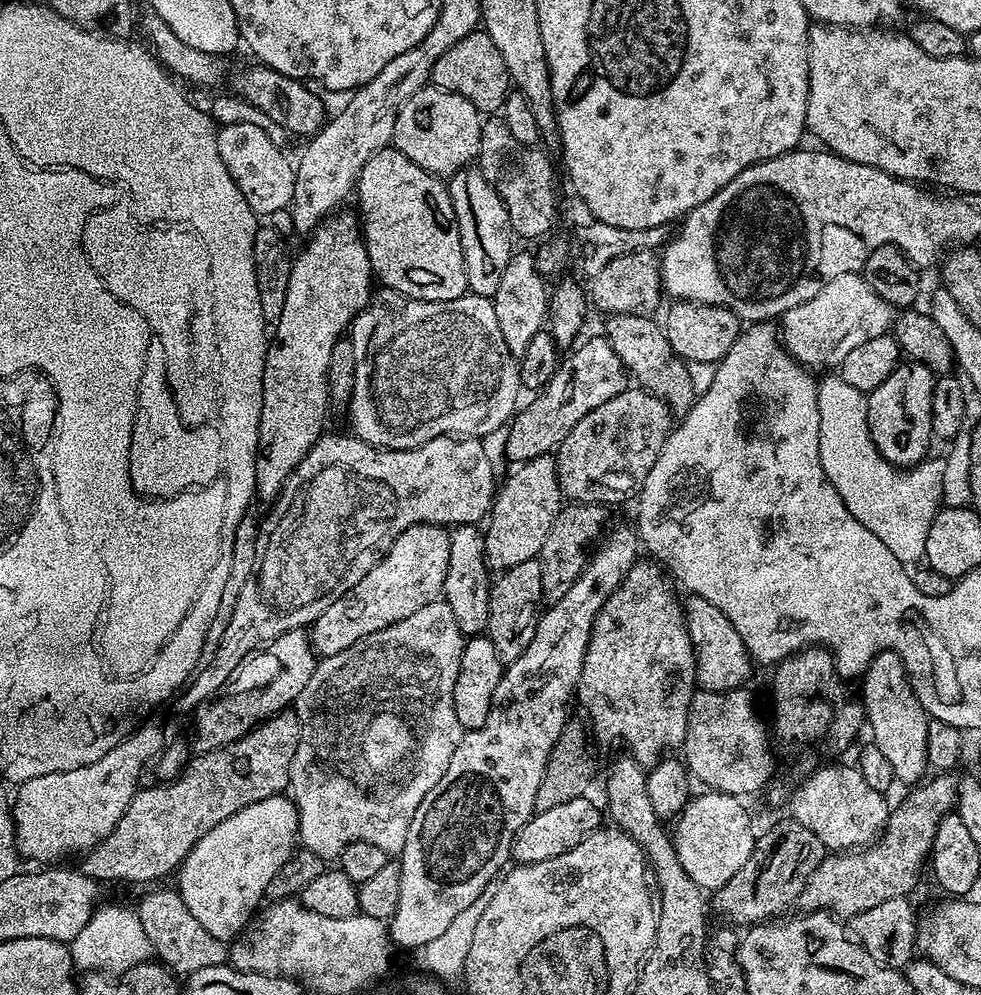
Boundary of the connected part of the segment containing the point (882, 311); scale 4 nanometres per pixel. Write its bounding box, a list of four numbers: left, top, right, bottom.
[780,273,895,372]

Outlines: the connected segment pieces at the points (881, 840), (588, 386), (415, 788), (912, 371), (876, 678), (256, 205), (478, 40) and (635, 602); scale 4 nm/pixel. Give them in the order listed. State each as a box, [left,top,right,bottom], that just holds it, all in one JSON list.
[[799,775,958,918],[505,334,629,462],[288,598,465,862],[868,362,936,470],[862,650,930,786],[217,122,296,218],[431,30,511,114],[575,560,698,766]]

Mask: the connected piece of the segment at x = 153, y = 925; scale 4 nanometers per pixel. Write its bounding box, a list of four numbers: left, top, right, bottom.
[136,890,228,974]

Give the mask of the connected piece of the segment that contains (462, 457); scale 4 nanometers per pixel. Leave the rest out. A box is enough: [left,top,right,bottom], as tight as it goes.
[178,434,498,714]

